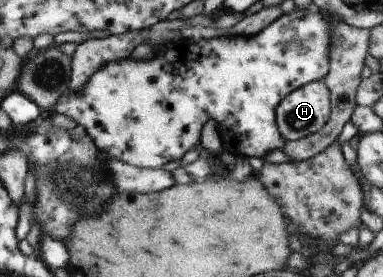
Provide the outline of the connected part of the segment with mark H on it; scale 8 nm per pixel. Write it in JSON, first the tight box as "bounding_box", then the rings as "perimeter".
{"bounding_box":[274,80,329,141],"perimeter":[[[322,80],[291,91],[274,109],[276,127],[285,141],[296,141],[316,133],[329,118],[329,91]]]}

